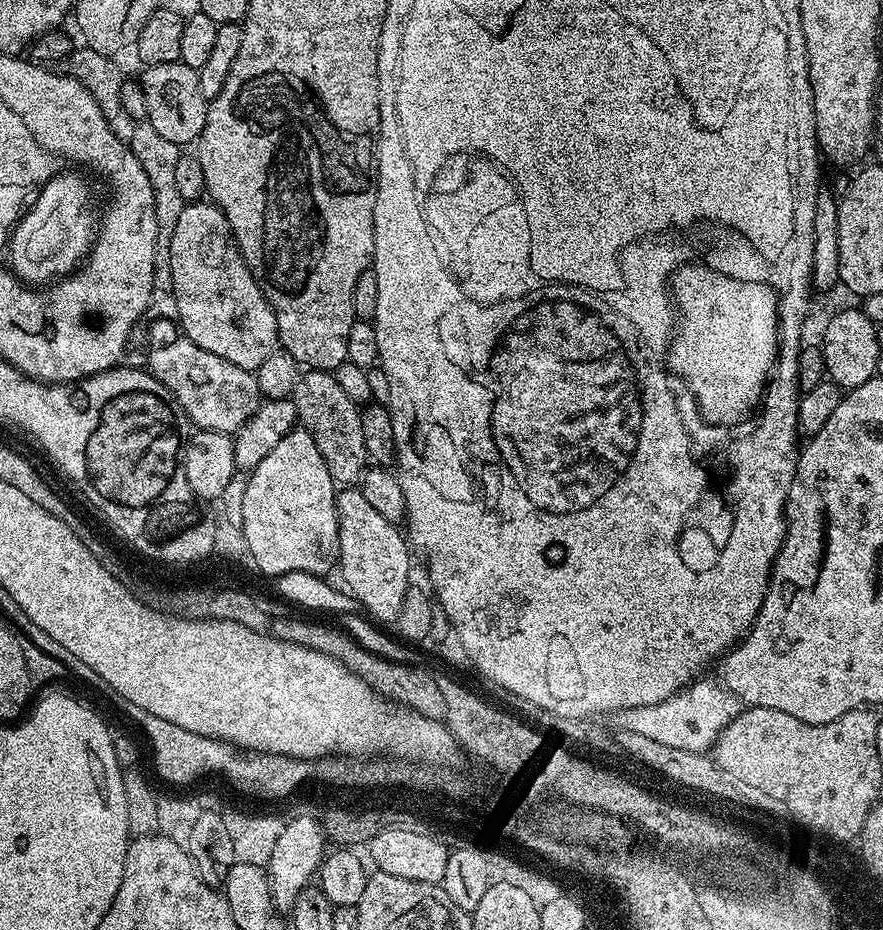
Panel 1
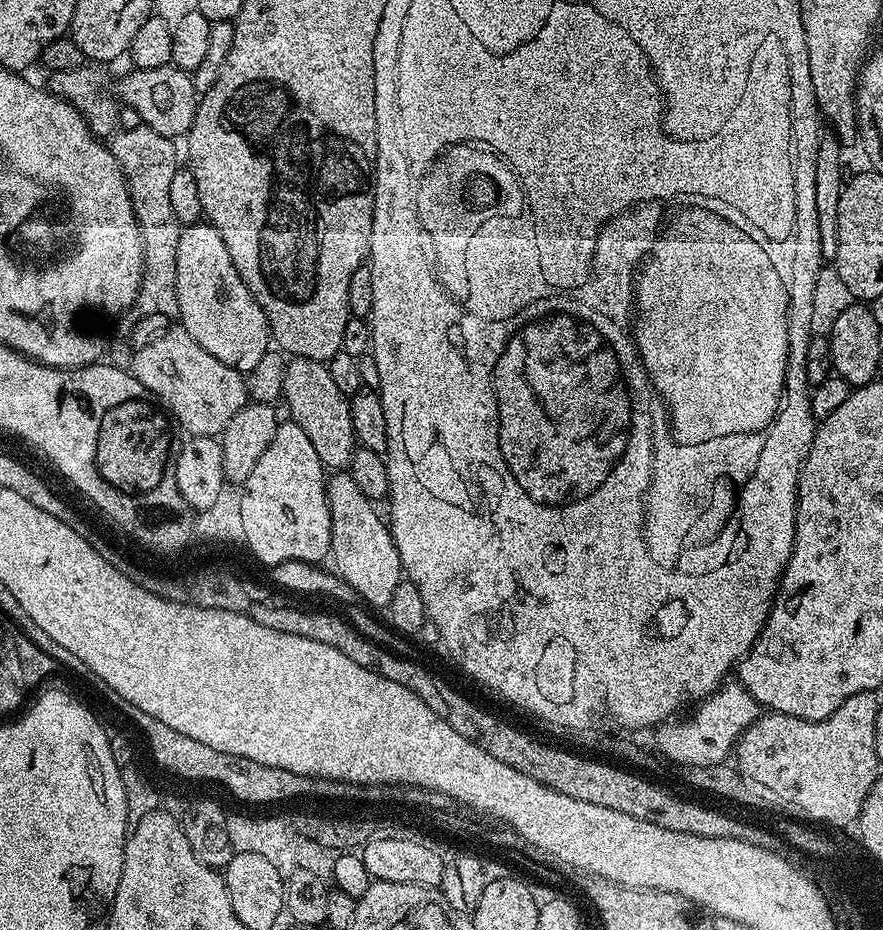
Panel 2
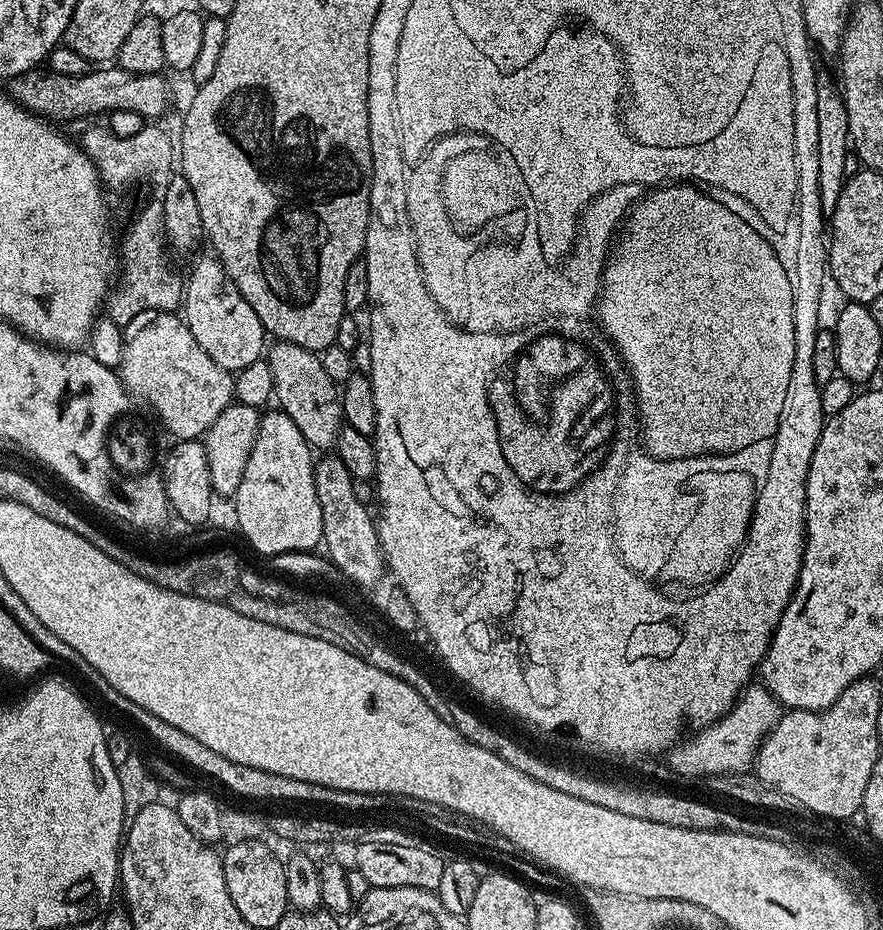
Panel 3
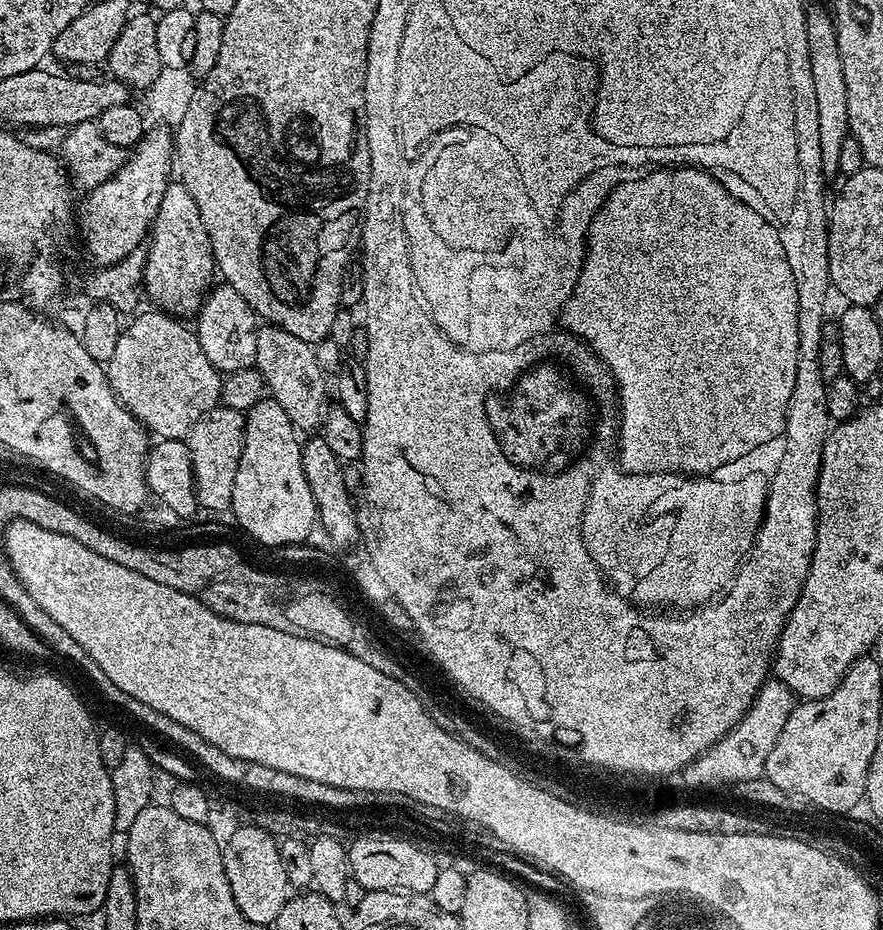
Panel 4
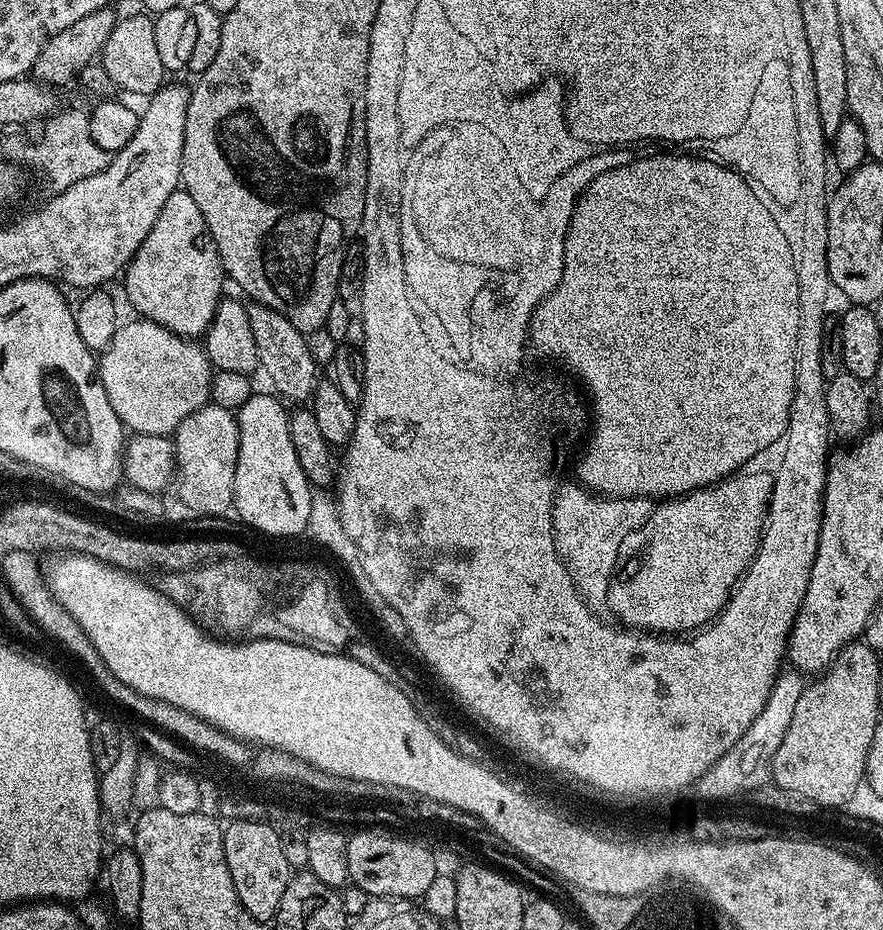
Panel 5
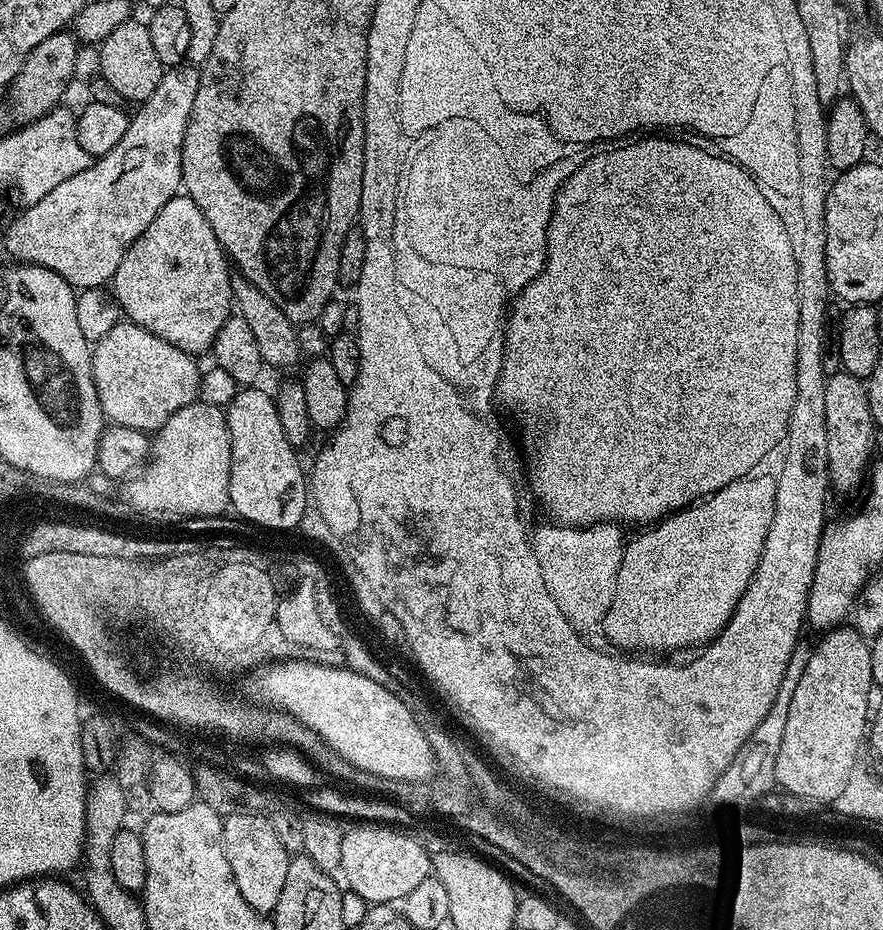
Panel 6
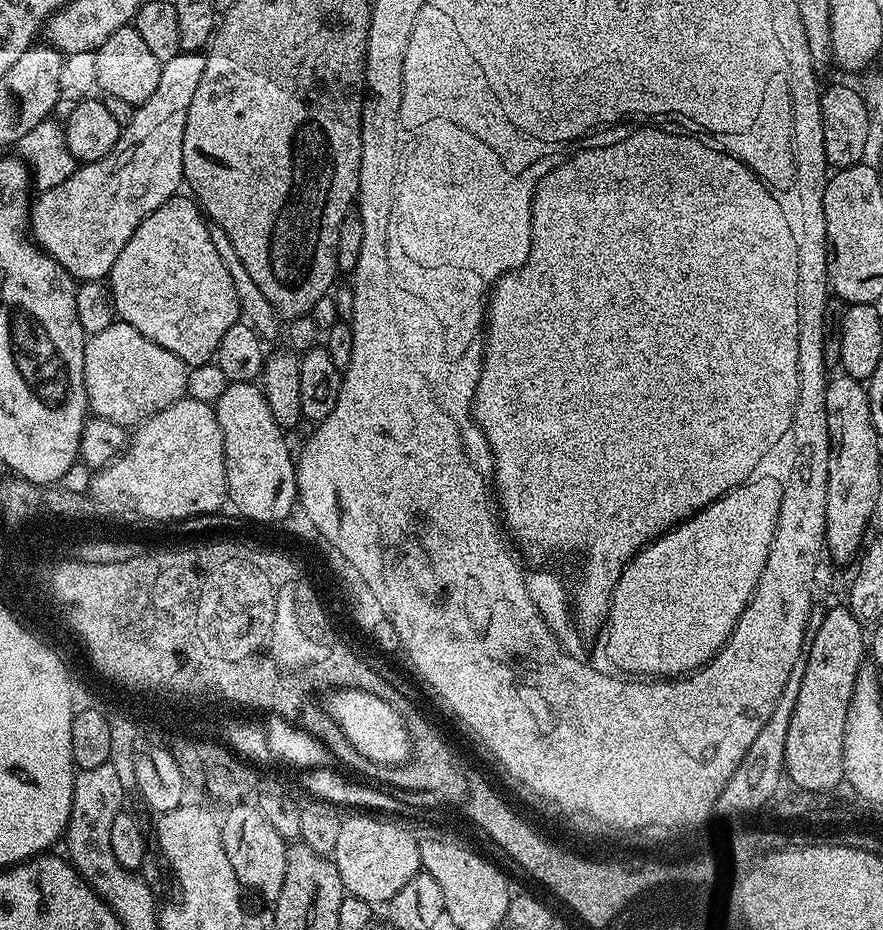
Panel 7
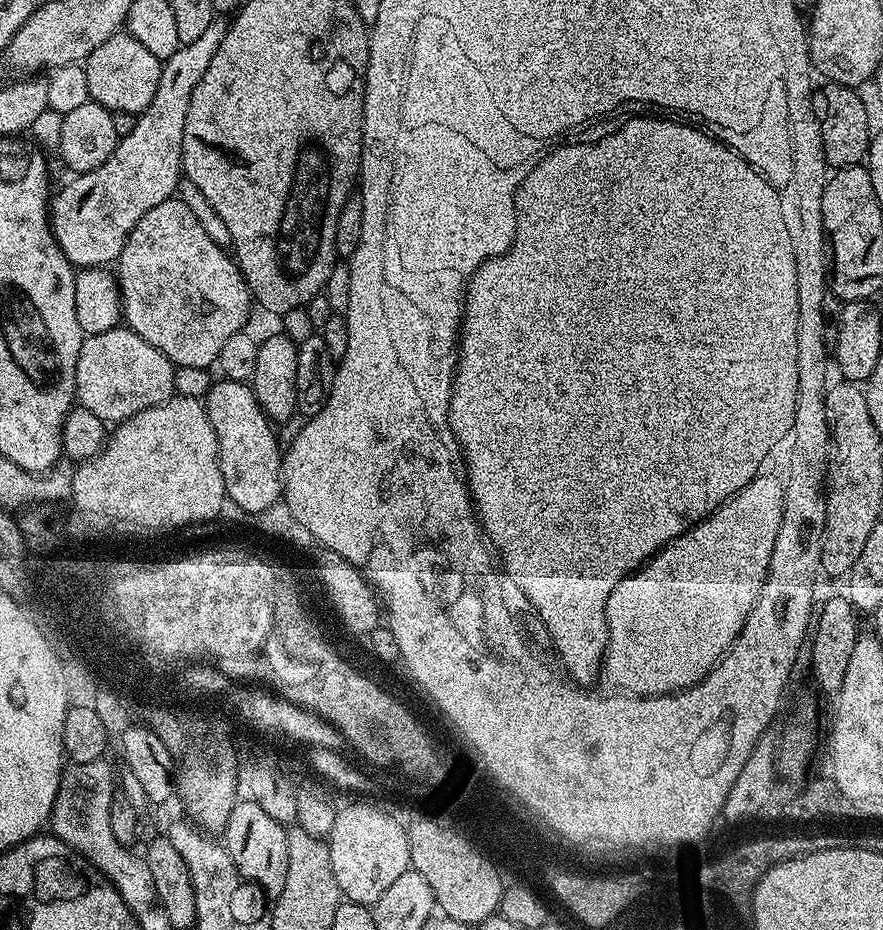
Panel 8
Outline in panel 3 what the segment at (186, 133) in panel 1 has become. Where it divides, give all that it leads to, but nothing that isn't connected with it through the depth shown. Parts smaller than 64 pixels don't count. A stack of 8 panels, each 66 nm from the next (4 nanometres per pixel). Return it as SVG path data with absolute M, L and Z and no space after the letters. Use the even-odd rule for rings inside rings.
M100 66L85 76L63 76L47 70L33 70L16 77L10 84L10 95L27 112L35 112L52 122L80 120L99 112L111 114L118 110L134 110L134 114L151 118L168 108L168 84L163 75L130 74L119 66Z

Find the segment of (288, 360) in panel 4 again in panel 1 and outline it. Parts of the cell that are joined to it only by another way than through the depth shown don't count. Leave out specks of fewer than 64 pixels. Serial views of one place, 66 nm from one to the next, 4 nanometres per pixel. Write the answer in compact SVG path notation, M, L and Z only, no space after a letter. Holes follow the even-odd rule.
M313 369L301 375L290 398L295 402L297 421L311 434L332 480L340 486L357 483L368 464L359 405L347 397L333 373Z

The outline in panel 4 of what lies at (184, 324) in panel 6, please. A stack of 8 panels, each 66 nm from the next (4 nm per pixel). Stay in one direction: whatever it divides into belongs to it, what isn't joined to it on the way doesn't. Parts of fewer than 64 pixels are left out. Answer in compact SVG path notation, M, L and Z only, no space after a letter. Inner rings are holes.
M170 182L162 194L156 221L152 223L150 239L146 244L147 256L142 283L143 295L153 300L161 312L177 318L188 318L199 313L206 293L213 287L216 259L210 246L210 234L198 214L198 206L190 190L179 182Z

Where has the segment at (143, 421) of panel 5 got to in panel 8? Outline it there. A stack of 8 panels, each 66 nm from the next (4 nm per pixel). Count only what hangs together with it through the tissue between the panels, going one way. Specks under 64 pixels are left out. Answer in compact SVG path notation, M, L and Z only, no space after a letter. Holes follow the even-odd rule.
M117 326L102 334L85 336L82 350L78 350L78 370L76 371L76 399L79 407L90 410L90 414L98 414L106 422L129 420L147 408L156 408L173 399L176 387L174 374L176 368L168 361L162 350L154 350L150 342L138 338L127 326Z

